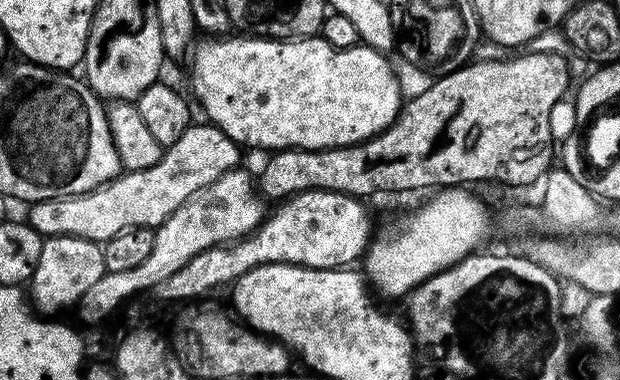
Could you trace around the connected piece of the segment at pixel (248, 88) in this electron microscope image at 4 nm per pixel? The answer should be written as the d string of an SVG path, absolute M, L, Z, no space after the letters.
M232 35L208 38L205 44L195 45L190 60L192 88L209 116L205 117L245 149L345 148L362 144L391 126L402 111L400 80L383 51L367 46L336 49L319 35L298 40Z

